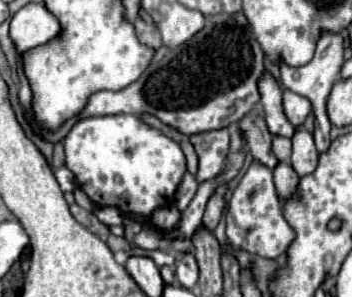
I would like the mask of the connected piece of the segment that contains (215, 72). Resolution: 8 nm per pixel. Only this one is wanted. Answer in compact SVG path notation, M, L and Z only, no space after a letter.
M214 22L202 28L198 36L190 38L190 44L182 44L178 48L172 48L160 62L154 62L148 66L148 70L130 86L124 90L112 92L102 90L90 96L88 106L78 118L90 118L90 116L112 116L112 114L134 114L136 118L142 118L144 114L156 116L162 120L162 124L170 128L178 128L178 132L190 136L198 132L210 132L226 128L228 124L236 124L242 120L260 100L258 94L258 78L264 72L264 52L260 44L254 40L254 36L248 32L248 28L238 26L236 22Z

